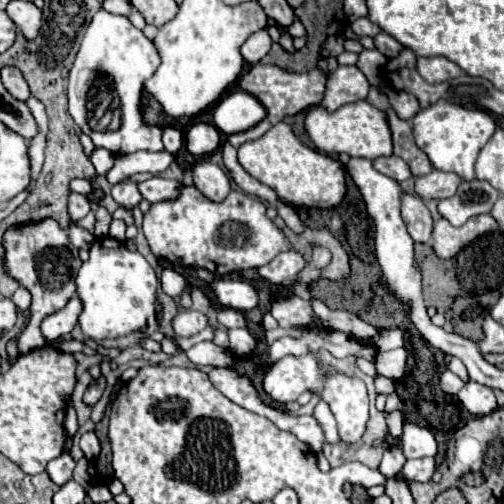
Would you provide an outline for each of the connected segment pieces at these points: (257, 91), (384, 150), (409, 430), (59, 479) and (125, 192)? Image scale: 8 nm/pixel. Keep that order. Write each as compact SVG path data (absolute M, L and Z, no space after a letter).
M256 64L252 66L242 78L240 78L240 88L250 92L252 96L256 96L264 108L266 108L266 118L262 122L258 122L256 126L248 128L246 132L242 134L232 134L228 140L234 148L242 146L244 142L250 142L250 140L256 140L260 138L264 132L268 132L274 124L282 122L284 116L294 116L298 114L300 110L304 110L306 106L310 104L318 104L322 98L324 98L324 90L326 90L326 74L320 70L320 68L314 68L310 72L304 72L304 74L296 74L296 72L288 72L276 64Z
M366 100L344 104L332 114L326 108L318 106L318 108L314 108L314 110L310 110L306 114L304 128L306 128L308 136L310 136L310 140L314 142L314 146L320 152L326 152L326 154L342 154L342 152L346 152L348 156L368 158L368 160L392 154L392 136L390 136L386 116L384 116L382 110L374 108Z
M406 422L402 432L402 452L408 460L422 456L436 456L436 438L430 430Z
M64 452L64 454L60 454L58 458L54 458L54 460L48 464L48 470L46 470L46 472L50 474L50 478L52 478L54 484L62 486L62 484L66 484L68 480L72 480L74 466L76 466L76 462L72 460L72 456Z
M124 180L124 182L118 182L114 188L112 188L112 198L126 206L126 208L134 208L140 204L142 200L142 194L138 190L138 182L134 180Z

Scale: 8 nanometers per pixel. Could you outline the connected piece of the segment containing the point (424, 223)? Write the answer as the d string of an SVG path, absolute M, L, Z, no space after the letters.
M404 194L402 200L402 220L414 238L414 242L430 242L432 238L432 214L424 206L424 202L418 196Z

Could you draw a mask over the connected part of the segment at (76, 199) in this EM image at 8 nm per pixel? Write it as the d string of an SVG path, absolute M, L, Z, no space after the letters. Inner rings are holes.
M72 192L68 198L68 214L70 214L70 222L78 222L82 220L86 214L90 212L90 202L86 196Z

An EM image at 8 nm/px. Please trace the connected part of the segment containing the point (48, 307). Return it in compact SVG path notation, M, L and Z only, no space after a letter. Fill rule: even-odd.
M42 220L40 224L30 224L28 228L10 228L4 234L4 248L8 274L16 278L22 286L26 286L32 294L32 318L28 328L18 338L18 350L24 354L32 348L42 348L46 344L46 338L40 332L40 322L44 316L64 308L66 302L74 296L74 278L82 260L78 258L78 248L70 244L68 234L56 224L56 220Z

